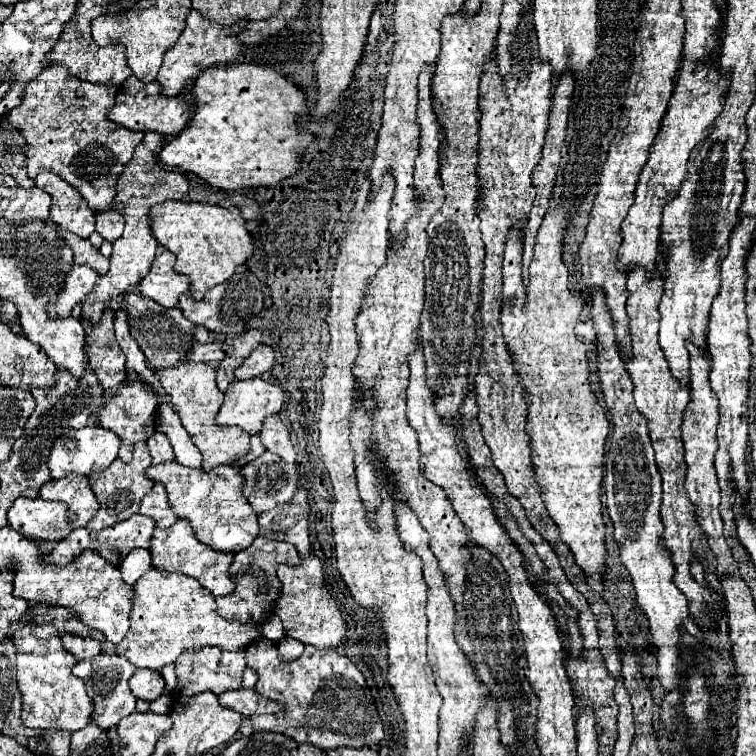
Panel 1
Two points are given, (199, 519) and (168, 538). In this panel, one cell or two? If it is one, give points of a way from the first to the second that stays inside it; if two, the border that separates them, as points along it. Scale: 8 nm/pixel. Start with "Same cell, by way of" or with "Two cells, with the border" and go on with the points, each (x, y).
Two cells, with the border (179, 518), (187, 519), (190, 522), (195, 536), (202, 543), (209, 545), (212, 549), (216, 549), (216, 551), (233, 554)

